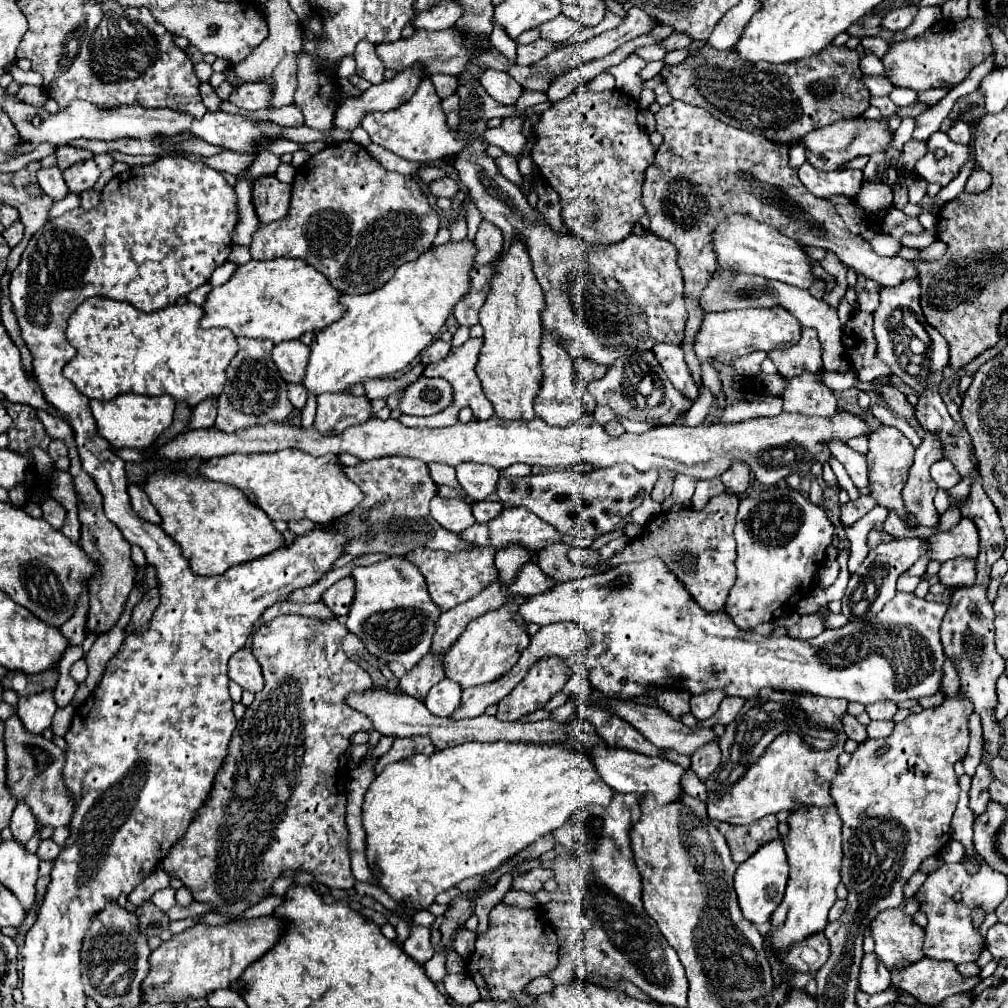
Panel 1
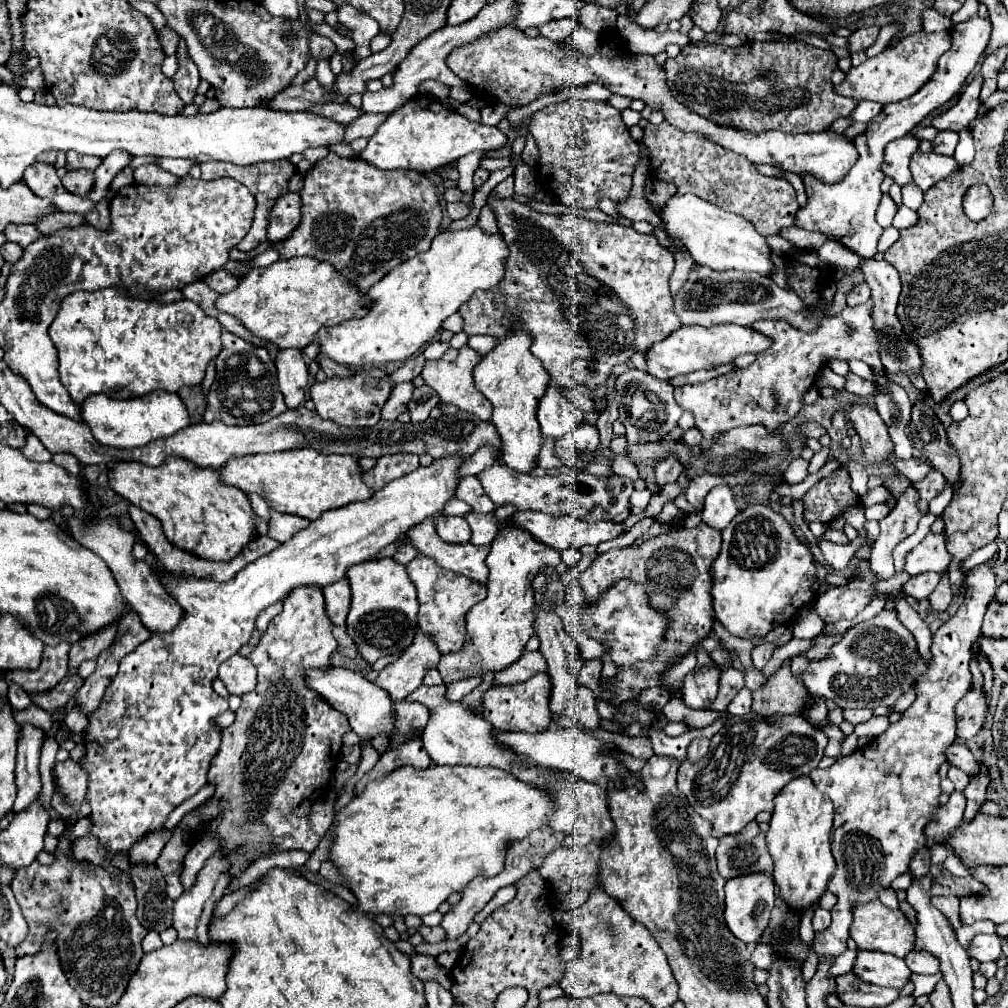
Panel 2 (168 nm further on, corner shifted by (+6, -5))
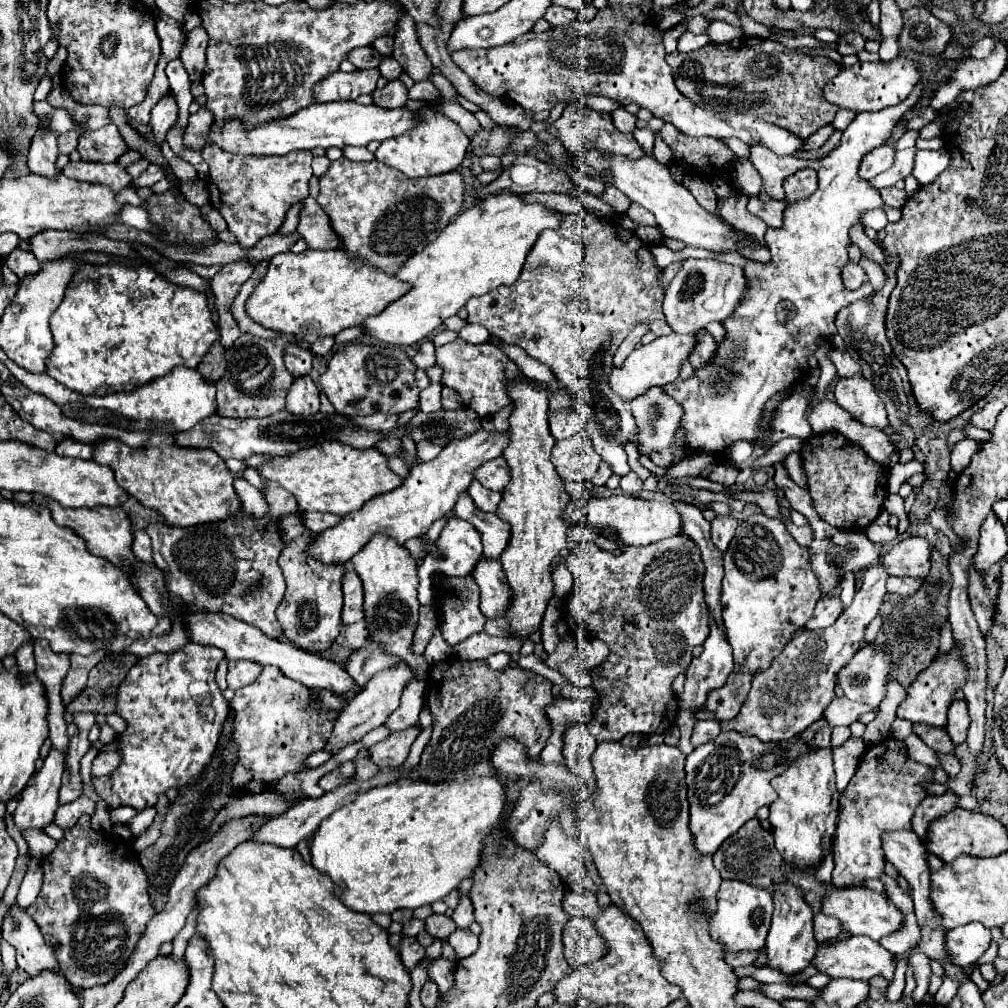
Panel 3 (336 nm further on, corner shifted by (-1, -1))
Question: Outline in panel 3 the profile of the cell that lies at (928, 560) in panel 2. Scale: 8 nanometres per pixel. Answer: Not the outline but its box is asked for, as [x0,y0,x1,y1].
[882,537,932,577]

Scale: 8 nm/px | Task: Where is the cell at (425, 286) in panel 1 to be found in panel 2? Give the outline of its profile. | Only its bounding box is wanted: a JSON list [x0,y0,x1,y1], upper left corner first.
[317,225,507,371]

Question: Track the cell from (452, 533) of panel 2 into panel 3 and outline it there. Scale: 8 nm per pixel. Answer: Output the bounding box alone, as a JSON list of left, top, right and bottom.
[418,517,482,605]

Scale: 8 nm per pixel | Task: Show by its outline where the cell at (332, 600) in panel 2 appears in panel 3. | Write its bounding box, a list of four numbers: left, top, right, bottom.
[342,571,364,625]

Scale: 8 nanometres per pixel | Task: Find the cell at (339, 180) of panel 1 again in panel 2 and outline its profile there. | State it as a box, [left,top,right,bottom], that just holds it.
[271,153,441,291]

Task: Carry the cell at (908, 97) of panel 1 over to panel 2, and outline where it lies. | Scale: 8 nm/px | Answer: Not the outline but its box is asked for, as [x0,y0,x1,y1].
[853,101,885,123]

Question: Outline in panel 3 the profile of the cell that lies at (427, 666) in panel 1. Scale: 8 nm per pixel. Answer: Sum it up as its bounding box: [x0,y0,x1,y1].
[368,725,420,767]

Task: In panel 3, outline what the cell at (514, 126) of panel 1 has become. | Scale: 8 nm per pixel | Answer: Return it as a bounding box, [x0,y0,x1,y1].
[374,107,470,177]

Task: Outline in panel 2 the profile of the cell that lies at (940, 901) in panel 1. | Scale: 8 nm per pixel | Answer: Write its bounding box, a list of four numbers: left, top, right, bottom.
[905,951,939,975]

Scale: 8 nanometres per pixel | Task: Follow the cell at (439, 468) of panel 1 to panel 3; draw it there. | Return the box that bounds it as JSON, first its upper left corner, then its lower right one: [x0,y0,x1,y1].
[416,441,440,461]

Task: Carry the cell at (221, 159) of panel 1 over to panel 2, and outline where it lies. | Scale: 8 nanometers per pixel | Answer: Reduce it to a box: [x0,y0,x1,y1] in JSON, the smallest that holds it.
[157,159,197,177]

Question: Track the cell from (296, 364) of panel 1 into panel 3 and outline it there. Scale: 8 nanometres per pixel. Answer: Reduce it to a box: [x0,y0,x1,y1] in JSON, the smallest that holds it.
[286,377,320,417]

